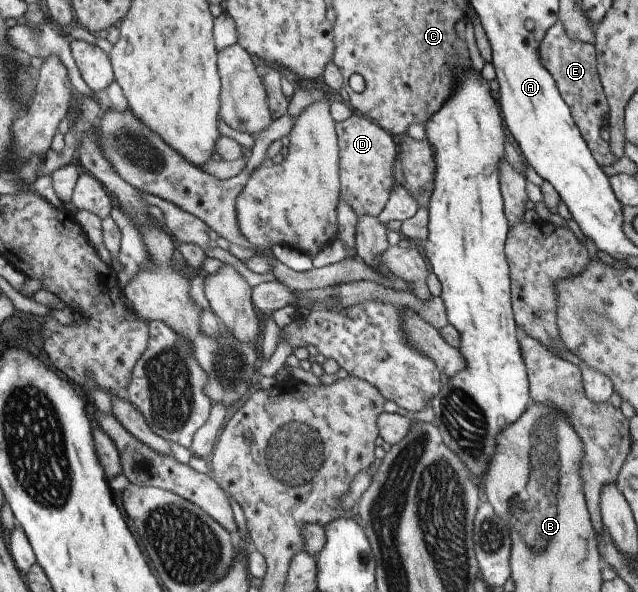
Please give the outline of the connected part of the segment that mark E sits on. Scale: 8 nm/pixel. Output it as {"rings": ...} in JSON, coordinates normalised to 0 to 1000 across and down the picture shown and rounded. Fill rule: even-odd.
{"rings":[[[873,35],[848,68],[845,95],[851,111],[865,123],[882,169],[892,177],[901,209],[920,242],[920,250],[928,257],[929,267],[944,282],[964,277],[967,267],[961,264],[955,242],[942,233],[942,220],[953,211],[951,193],[956,191],[956,182],[940,137],[933,76],[901,71],[898,64],[892,64],[882,41]]]}

